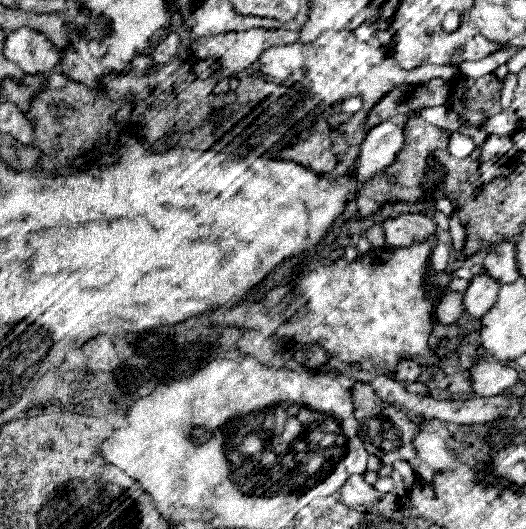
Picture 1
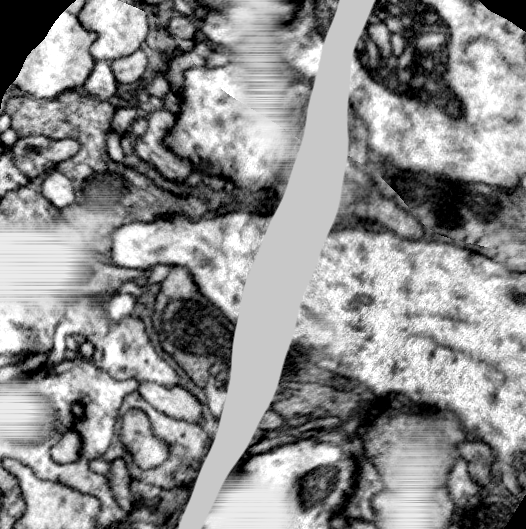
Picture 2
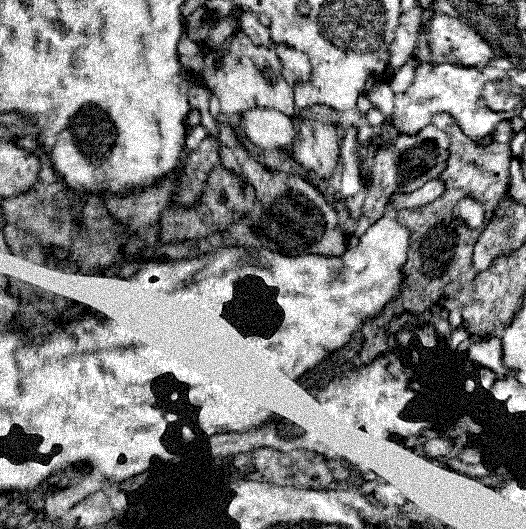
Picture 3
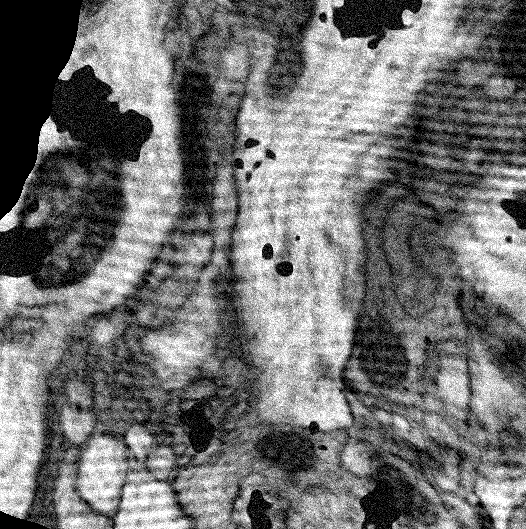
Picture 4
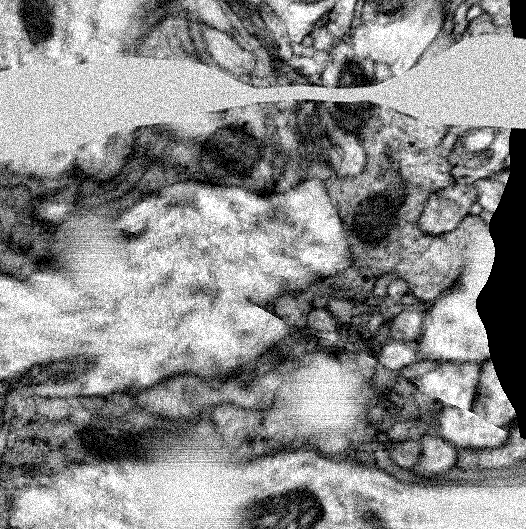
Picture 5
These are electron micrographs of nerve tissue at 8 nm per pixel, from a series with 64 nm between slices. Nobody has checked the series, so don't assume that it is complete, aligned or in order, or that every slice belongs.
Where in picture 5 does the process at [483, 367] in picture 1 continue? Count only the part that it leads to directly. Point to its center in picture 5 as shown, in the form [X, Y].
[437, 456]

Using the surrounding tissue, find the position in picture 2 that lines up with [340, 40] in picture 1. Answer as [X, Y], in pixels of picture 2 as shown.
[107, 360]

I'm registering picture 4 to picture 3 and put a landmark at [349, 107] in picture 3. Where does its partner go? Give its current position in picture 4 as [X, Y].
[473, 485]

